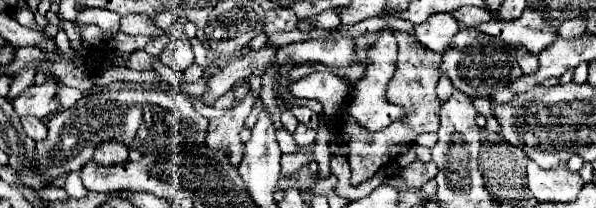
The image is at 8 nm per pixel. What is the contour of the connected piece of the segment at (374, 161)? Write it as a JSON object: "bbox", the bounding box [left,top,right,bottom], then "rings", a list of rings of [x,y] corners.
{"bbox":[340,34,442,186],"rings":[[[400,34],[400,58],[398,58],[398,68],[394,76],[388,82],[386,88],[386,98],[390,104],[403,107],[407,114],[396,122],[392,122],[388,128],[382,128],[378,132],[370,132],[358,122],[350,120],[350,114],[340,114],[342,122],[342,134],[340,138],[348,144],[348,164],[352,172],[350,183],[358,186],[372,178],[382,166],[386,166],[394,156],[402,152],[404,146],[412,144],[422,132],[436,132],[440,118],[438,118],[438,106],[440,100],[436,96],[436,84],[438,84],[438,74],[440,74],[440,62],[442,54],[420,48],[410,36]]]}

